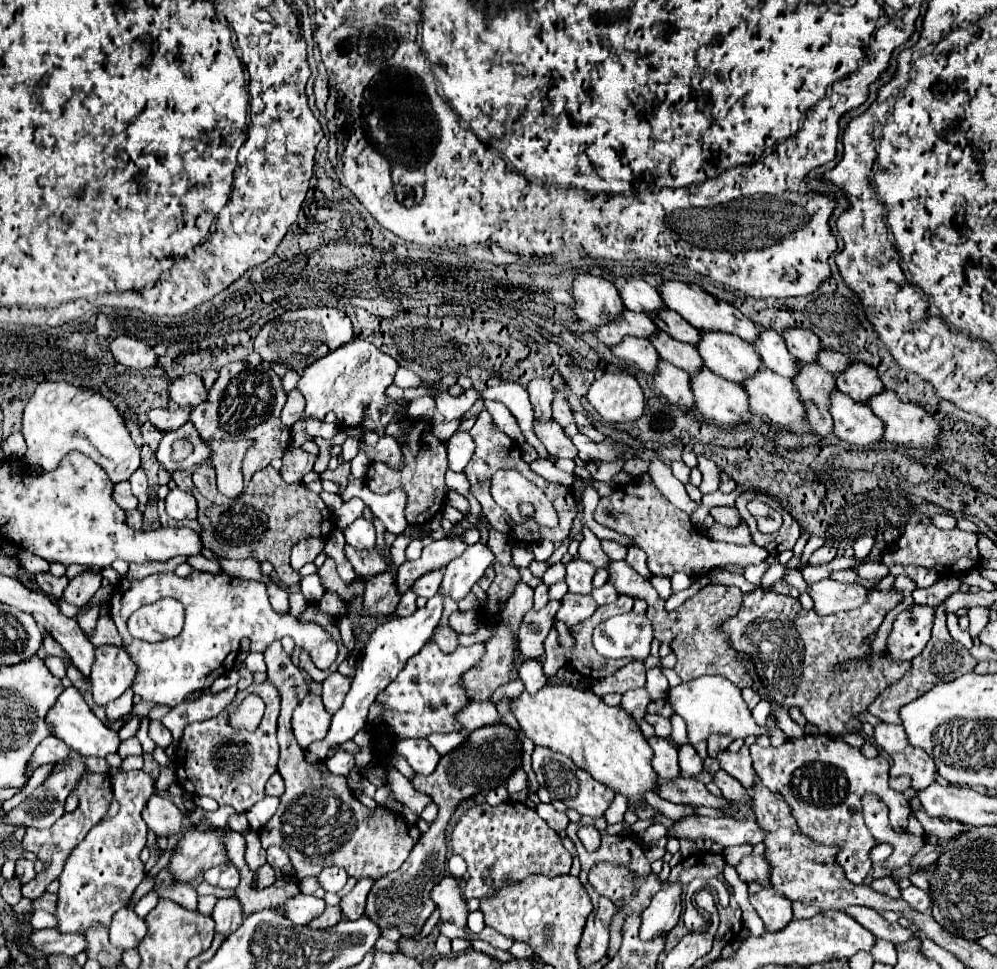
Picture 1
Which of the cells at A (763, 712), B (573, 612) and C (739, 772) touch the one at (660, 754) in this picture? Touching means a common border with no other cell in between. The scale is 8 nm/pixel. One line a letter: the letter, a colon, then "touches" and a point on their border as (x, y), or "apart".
A: apart
B: apart
C: apart

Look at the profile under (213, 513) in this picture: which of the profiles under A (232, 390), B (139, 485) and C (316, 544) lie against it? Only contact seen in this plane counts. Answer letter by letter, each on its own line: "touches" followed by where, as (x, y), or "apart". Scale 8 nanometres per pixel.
A: touches (254, 473)
B: apart
C: touches (295, 543)

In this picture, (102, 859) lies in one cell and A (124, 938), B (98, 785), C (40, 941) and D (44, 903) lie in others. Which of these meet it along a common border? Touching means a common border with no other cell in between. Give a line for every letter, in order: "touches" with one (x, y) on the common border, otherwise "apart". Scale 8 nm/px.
A: touches (115, 913)
B: touches (78, 843)
C: touches (68, 932)
D: touches (57, 904)

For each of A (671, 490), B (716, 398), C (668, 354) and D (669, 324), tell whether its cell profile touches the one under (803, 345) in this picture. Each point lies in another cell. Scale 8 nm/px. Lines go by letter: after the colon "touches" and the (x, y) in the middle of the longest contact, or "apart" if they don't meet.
A: apart
B: apart
C: apart
D: apart

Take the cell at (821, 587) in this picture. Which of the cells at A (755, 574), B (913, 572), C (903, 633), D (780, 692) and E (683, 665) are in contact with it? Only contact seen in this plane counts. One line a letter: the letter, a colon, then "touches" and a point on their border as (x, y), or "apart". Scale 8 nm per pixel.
A: apart
B: apart
C: apart
D: touches (842, 610)
E: apart

